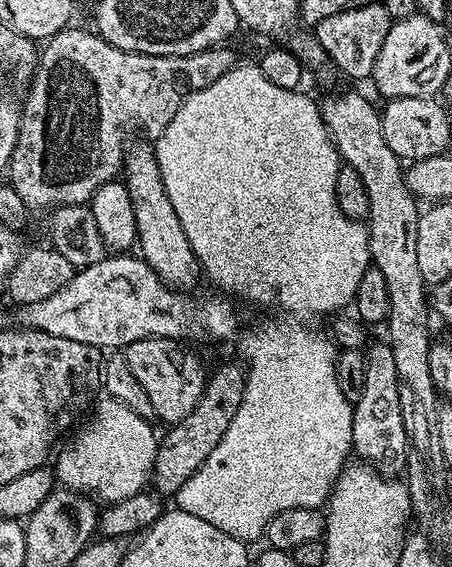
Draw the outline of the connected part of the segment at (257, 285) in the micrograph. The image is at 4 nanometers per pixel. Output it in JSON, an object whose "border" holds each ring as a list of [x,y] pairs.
{"border":[[[236,65],[225,77],[213,81],[205,89],[193,93],[177,109],[177,117],[169,121],[165,133],[159,136],[154,144],[155,160],[161,169],[161,177],[165,181],[165,193],[169,193],[169,201],[173,201],[173,209],[177,209],[177,217],[181,217],[181,229],[185,229],[185,237],[189,237],[189,245],[193,253],[199,259],[202,274],[207,275],[216,283],[220,292],[234,297],[236,300],[244,299],[255,307],[264,307],[267,311],[275,311],[268,319],[255,323],[251,328],[244,330],[238,336],[238,358],[245,364],[247,380],[245,381],[245,393],[241,397],[241,406],[229,429],[225,429],[225,437],[217,441],[217,449],[205,457],[201,469],[181,485],[181,489],[175,492],[173,499],[177,501],[178,510],[185,513],[193,513],[193,517],[201,517],[201,521],[209,521],[209,525],[217,525],[229,537],[237,537],[244,543],[254,544],[254,539],[264,538],[269,521],[277,517],[277,513],[285,513],[285,509],[316,509],[322,508],[323,502],[330,500],[335,488],[335,479],[343,472],[352,454],[351,430],[353,429],[353,403],[346,399],[338,384],[337,369],[335,368],[337,347],[326,334],[323,335],[317,328],[311,327],[311,322],[318,315],[334,316],[342,312],[343,307],[352,302],[357,293],[357,285],[361,285],[361,276],[365,269],[372,266],[371,250],[369,249],[369,232],[358,219],[350,219],[335,200],[335,186],[337,185],[337,173],[341,166],[339,151],[335,147],[331,134],[327,132],[327,126],[323,120],[323,113],[318,102],[314,103],[309,96],[303,95],[302,90],[290,91],[289,89],[277,89],[273,81],[261,73],[258,65],[243,67]]]}

